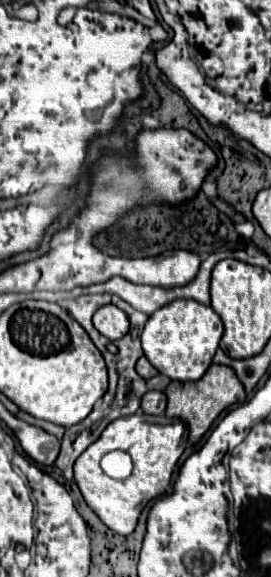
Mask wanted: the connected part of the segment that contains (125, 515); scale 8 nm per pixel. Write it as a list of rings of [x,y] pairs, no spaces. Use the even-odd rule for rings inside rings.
[[[134,413],[122,419],[112,421],[100,439],[92,443],[76,461],[74,465],[74,477],[80,487],[80,493],[88,507],[100,517],[100,521],[112,529],[118,535],[130,535],[138,523],[144,507],[158,497],[164,497],[172,493],[172,473],[174,467],[184,451],[182,437],[184,437],[186,425],[178,419],[162,419],[162,417],[150,417],[144,413]],[[112,449],[122,449],[132,457],[134,471],[124,481],[114,481],[100,469],[100,459],[104,453]]]

